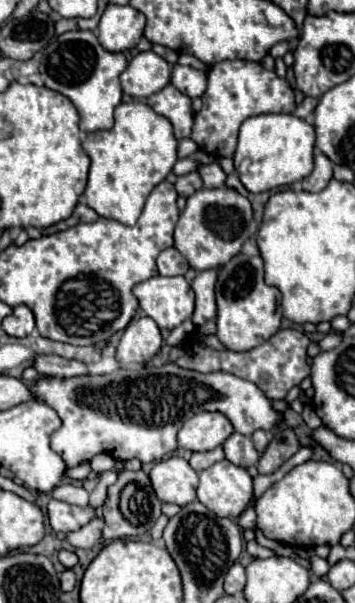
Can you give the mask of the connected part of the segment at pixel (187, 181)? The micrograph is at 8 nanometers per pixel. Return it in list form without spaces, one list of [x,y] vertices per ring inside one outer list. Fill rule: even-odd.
[[[189,172],[185,176],[179,176],[175,182],[175,190],[179,196],[191,196],[193,192],[203,188],[203,180],[199,176],[199,172]]]

